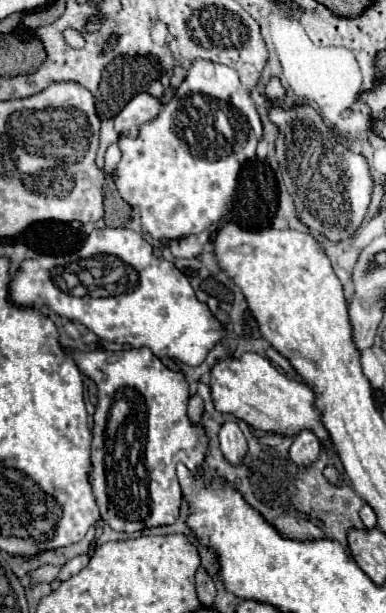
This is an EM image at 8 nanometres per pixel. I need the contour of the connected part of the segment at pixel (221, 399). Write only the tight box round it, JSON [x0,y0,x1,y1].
[210,352,332,448]

